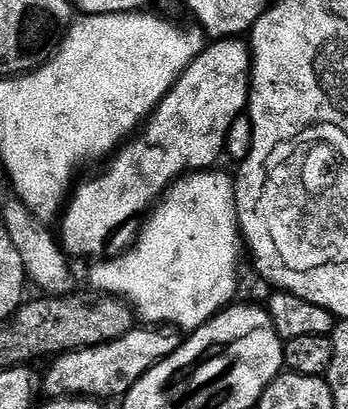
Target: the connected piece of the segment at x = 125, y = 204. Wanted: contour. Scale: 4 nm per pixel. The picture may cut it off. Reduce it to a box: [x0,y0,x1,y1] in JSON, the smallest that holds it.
[62,38,252,258]

